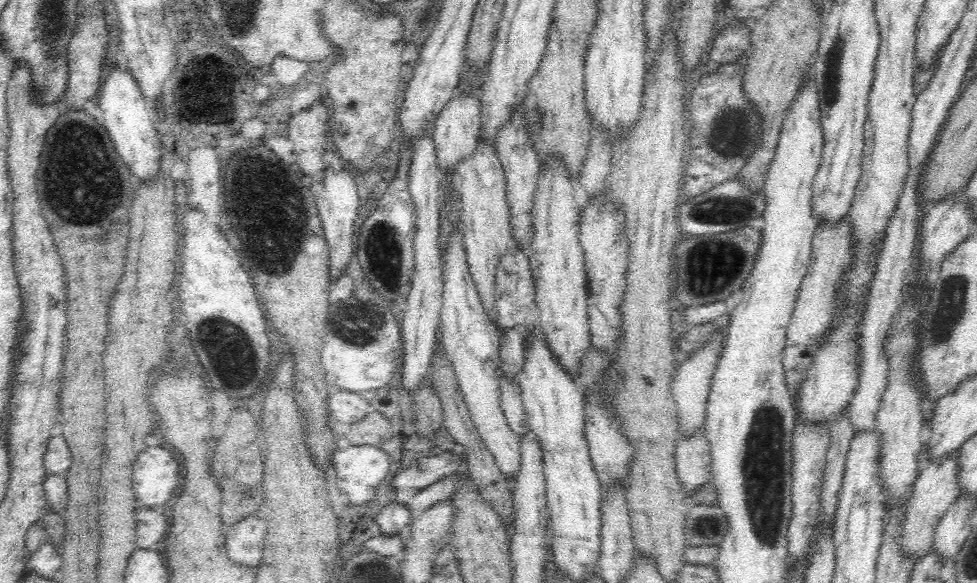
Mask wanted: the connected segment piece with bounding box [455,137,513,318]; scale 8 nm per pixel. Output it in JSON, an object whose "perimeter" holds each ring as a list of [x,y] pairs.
{"perimeter":[[[478,138],[478,142],[476,142],[476,148],[474,148],[474,152],[468,156],[468,158],[464,158],[462,162],[458,162],[458,165],[455,170],[455,174],[458,174],[460,177],[460,194],[461,194],[461,221],[462,221],[462,227],[464,228],[464,234],[463,234],[463,243],[465,246],[465,249],[467,250],[467,259],[468,259],[468,266],[469,271],[472,277],[472,280],[475,282],[476,290],[478,291],[479,297],[481,298],[481,303],[483,304],[485,313],[489,318],[497,318],[497,308],[495,307],[494,302],[494,288],[495,288],[495,274],[497,270],[498,263],[500,262],[500,258],[504,256],[504,252],[506,252],[508,246],[510,245],[510,242],[513,240],[513,233],[511,229],[511,223],[510,223],[510,207],[508,206],[507,200],[506,200],[506,175],[503,171],[503,167],[501,166],[501,163],[499,162],[499,156],[495,147],[496,138],[494,138],[494,142],[491,140],[488,140],[487,138]]]}

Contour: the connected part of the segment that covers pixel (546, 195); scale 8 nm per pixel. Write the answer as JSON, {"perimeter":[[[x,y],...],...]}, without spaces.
{"perimeter":[[[561,156],[541,164],[532,202],[532,233],[527,257],[535,280],[535,301],[540,309],[539,330],[560,364],[574,373],[586,346],[590,344],[588,277],[580,244],[581,206],[574,201],[575,179]]]}

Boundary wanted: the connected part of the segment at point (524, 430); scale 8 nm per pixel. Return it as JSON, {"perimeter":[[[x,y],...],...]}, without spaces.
{"perimeter":[[[498,358],[496,377],[498,377],[498,389],[500,389],[500,409],[520,444],[524,442],[524,436],[528,434],[529,429],[519,382],[503,372],[501,358]]]}

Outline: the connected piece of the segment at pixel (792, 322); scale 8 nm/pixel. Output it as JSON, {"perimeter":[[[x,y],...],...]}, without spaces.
{"perimeter":[[[844,218],[836,226],[819,226],[815,230],[812,239],[811,261],[808,272],[801,282],[797,301],[789,320],[785,347],[783,350],[783,367],[785,372],[785,383],[792,392],[793,398],[800,388],[800,382],[812,362],[814,352],[820,346],[822,336],[826,334],[828,328],[832,328],[834,318],[838,314],[838,303],[834,292],[840,286],[840,278],[844,276],[846,266],[850,264],[850,248],[852,248],[852,229]]]}

